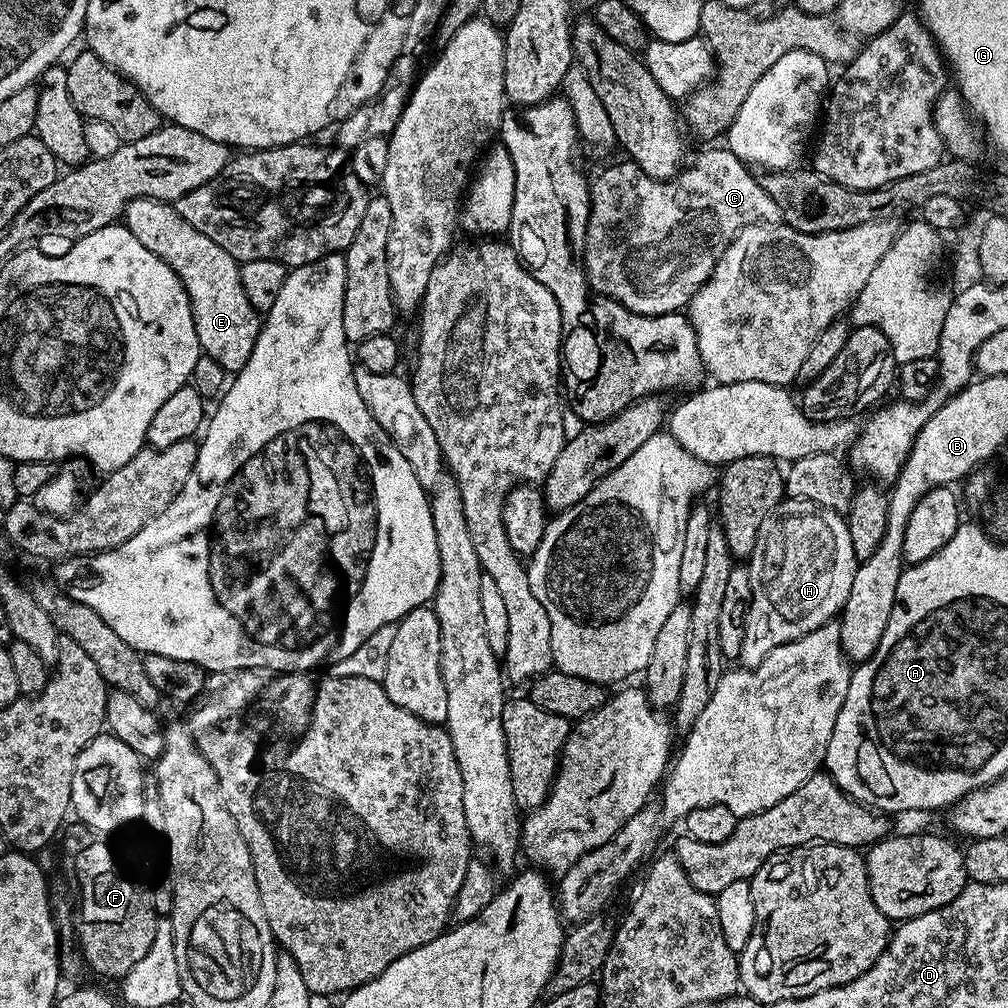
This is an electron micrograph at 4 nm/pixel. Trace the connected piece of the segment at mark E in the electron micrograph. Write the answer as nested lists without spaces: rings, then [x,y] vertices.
[[[150,198],[132,200],[124,210],[122,220],[130,234],[134,234],[150,254],[162,258],[182,282],[192,307],[201,353],[214,358],[225,373],[240,372],[254,350],[254,342],[258,342],[262,316],[246,298],[246,290],[242,290],[238,261],[226,254],[218,242],[194,230],[171,203]]]

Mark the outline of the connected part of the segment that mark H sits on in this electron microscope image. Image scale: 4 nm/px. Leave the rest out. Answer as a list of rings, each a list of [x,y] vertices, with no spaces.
[[[803,498],[781,500],[762,522],[758,542],[750,557],[748,573],[752,579],[752,605],[746,622],[746,638],[742,638],[739,663],[745,668],[757,668],[770,650],[835,621],[844,610],[846,598],[850,598],[850,585],[854,582],[857,563],[854,546],[850,546],[848,522],[841,513]]]

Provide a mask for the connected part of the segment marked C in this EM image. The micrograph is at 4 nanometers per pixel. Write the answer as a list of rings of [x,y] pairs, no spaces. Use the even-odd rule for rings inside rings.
[[[716,146],[705,147],[708,148],[705,152],[698,153],[696,157],[693,155],[690,163],[681,168],[671,180],[655,180],[650,174],[643,172],[637,164],[631,162],[612,164],[609,168],[602,169],[597,174],[596,180],[594,176],[590,184],[592,197],[590,198],[590,206],[588,207],[586,227],[582,232],[582,263],[584,273],[588,275],[588,286],[593,292],[598,292],[602,296],[609,296],[611,300],[617,300],[622,306],[629,308],[631,312],[637,312],[643,316],[661,316],[662,314],[679,312],[687,309],[689,302],[694,298],[694,294],[698,294],[698,290],[710,278],[710,274],[714,270],[718,258],[722,258],[722,254],[730,246],[730,242],[734,242],[736,235],[746,225],[781,223],[778,202],[774,202],[774,198],[770,198],[770,194],[766,194],[766,190],[754,175],[753,169],[734,155],[726,146],[720,146],[720,148],[712,147]]]

